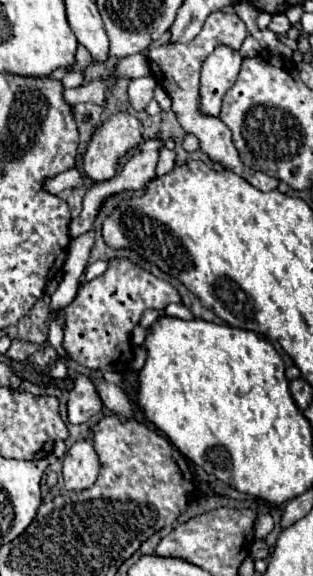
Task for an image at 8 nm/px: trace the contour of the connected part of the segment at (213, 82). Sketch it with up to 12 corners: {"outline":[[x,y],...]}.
{"outline":[[220,44],[202,64],[200,110],[218,116],[242,64]]}

